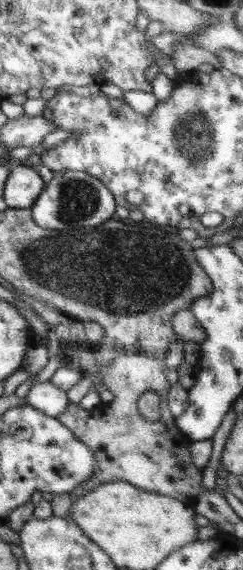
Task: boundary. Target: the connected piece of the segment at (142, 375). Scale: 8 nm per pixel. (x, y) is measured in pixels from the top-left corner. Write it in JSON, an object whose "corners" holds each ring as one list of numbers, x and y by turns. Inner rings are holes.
{"corners":[[86,342,79,353,79,363,82,373,92,379,100,377,108,391,112,392,114,399,109,405,97,406,95,409,82,409,76,404,71,404,62,415,55,418,92,451,95,473,89,481,72,491,53,494,53,515,69,518,76,499,80,499,96,485,112,483,117,479,155,494,170,496,187,506,196,505,197,496,202,489,204,469,198,469,193,464,190,447,192,441,180,431,176,419,168,410,168,392,171,385,166,380,168,370,164,358,120,354,113,362,101,368,95,358,94,347],[147,391,154,391,160,396,162,415,158,421,146,421,138,413,136,403]]}

